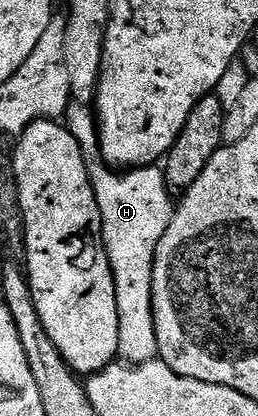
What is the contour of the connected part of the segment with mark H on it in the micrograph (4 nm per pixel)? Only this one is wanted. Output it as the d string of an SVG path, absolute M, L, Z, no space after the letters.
M70 104L64 114L64 124L80 143L86 170L94 185L96 203L100 207L102 241L106 244L110 270L116 283L116 307L120 315L118 352L121 360L126 363L155 360L158 357L158 339L152 307L154 256L176 208L175 202L170 202L172 190L166 186L166 174L157 164L125 171L115 171L107 165L98 144L96 113L89 104Z

